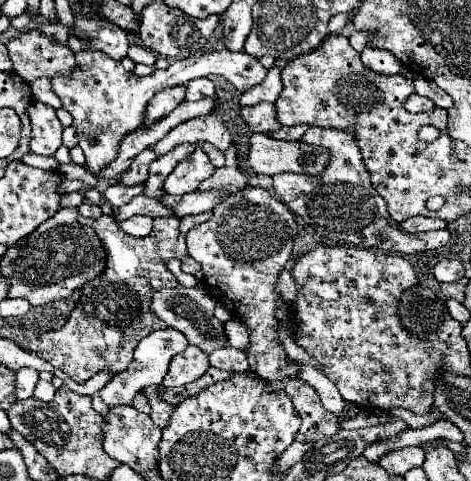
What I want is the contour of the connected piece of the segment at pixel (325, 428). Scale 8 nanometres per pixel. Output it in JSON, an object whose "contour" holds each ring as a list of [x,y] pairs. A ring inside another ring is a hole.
{"contour":[[[292,378],[276,384],[276,388],[272,382],[266,384],[266,392],[278,392],[278,390],[284,390],[290,396],[294,410],[302,420],[300,430],[296,434],[298,442],[316,442],[320,438],[330,438],[340,430],[338,416],[334,416],[320,404],[316,390],[306,382]]]}

